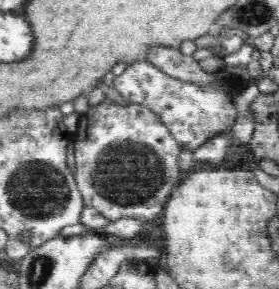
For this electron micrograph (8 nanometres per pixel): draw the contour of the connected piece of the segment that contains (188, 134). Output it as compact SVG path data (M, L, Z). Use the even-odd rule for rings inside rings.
M243 42L238 51L225 55L223 59L227 68L217 73L221 75L217 87L210 87L210 85L199 87L196 83L175 79L161 71L155 63L147 60L137 61L127 66L121 75L115 77L113 87L119 95L122 95L126 103L144 106L157 114L175 141L180 143L180 148L193 151L221 134L224 127L232 127L234 124L237 115L235 99L246 83L249 83L249 78L245 76L243 70L245 65L251 63L253 51L255 51L253 46Z

